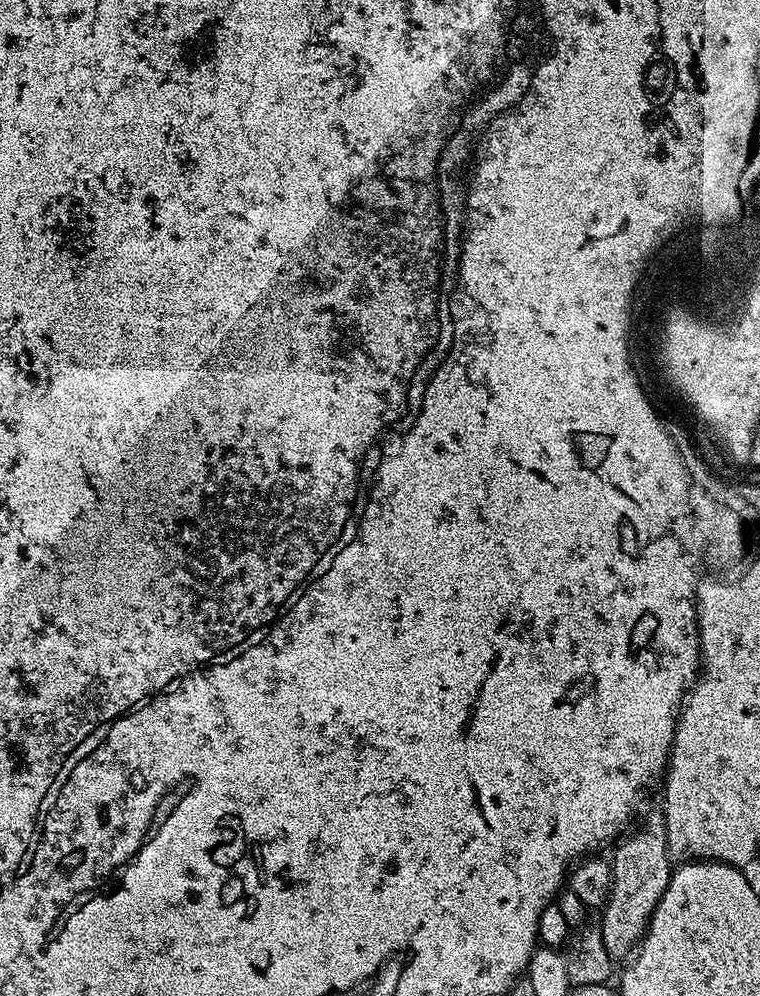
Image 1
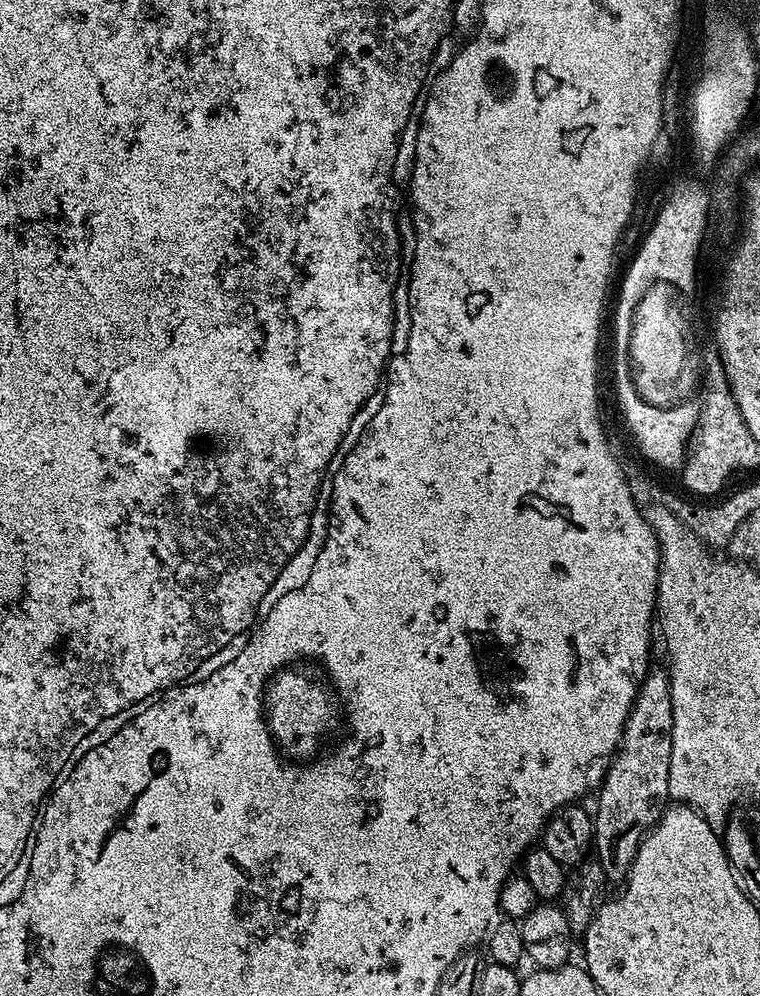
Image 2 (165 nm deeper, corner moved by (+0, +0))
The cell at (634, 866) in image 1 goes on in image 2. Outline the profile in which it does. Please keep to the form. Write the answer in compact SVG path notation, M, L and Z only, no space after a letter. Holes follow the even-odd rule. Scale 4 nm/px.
M653 667L640 682L640 689L636 692L632 709L626 718L620 746L609 763L608 773L595 797L594 856L600 861L605 881L623 882L628 879L628 872L632 869L640 843L656 825L669 799L673 730L670 678L663 667Z

